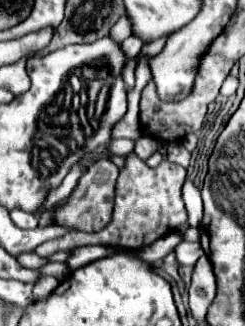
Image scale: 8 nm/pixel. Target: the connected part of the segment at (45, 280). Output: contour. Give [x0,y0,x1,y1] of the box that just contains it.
[33,276,59,300]

